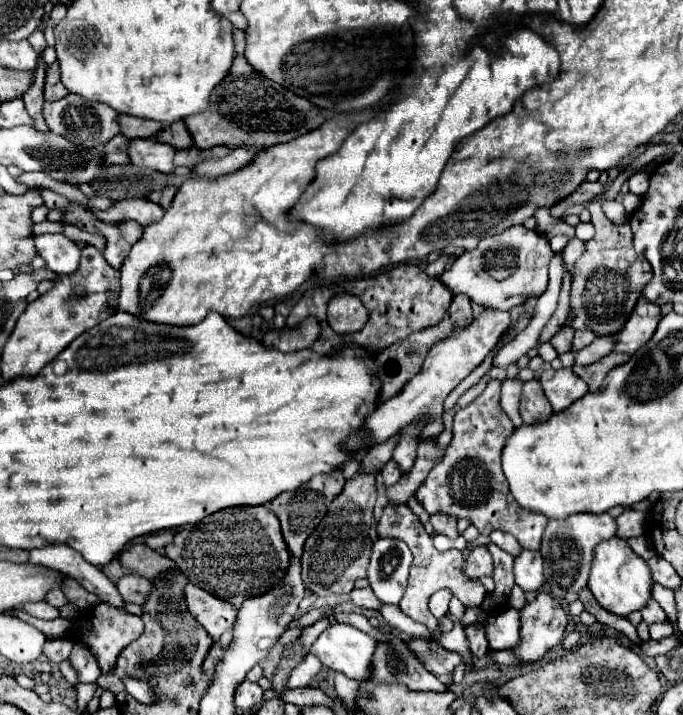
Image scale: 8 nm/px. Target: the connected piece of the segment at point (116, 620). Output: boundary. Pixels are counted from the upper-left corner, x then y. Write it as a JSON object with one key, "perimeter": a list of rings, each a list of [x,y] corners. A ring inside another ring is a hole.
{"perimeter":[[[98,603],[92,609],[78,611],[78,615],[74,617],[72,631],[70,631],[70,639],[84,643],[90,649],[90,653],[96,657],[100,671],[108,673],[116,665],[116,657],[124,649],[124,645],[136,641],[142,635],[142,629],[144,629],[144,625],[138,615],[132,615],[126,609],[120,609],[120,607],[114,607],[108,603]],[[80,623],[90,623],[90,627],[86,629]]]}

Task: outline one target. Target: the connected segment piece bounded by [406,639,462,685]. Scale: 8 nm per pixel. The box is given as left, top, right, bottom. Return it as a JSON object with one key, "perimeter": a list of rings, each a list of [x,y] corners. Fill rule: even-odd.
{"perimeter":[[[408,639],[406,645],[408,649],[412,649],[412,653],[416,653],[416,657],[420,657],[420,661],[424,661],[424,667],[444,685],[452,683],[452,671],[458,663],[462,663],[462,655],[444,649],[436,641],[426,639]]]}

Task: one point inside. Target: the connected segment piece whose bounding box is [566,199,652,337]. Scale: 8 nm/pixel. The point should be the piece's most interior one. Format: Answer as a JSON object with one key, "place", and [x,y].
{"place":[609,276]}

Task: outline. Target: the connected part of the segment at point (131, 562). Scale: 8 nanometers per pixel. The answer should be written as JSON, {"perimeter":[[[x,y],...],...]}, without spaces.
{"perimeter":[[[144,543],[132,545],[130,549],[122,551],[122,553],[118,555],[118,561],[120,561],[126,569],[130,569],[130,571],[146,577],[146,579],[154,579],[158,573],[174,567],[172,559],[156,553],[154,549],[146,547]]]}

